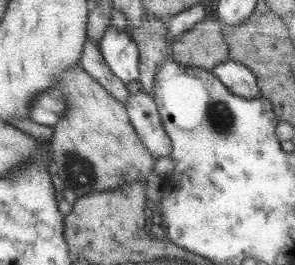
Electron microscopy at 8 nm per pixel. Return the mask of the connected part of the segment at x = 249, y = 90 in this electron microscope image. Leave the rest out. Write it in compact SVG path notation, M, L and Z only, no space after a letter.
M228 59L227 62L214 66L211 72L232 94L246 99L254 99L260 96L255 75L240 62L233 62Z

